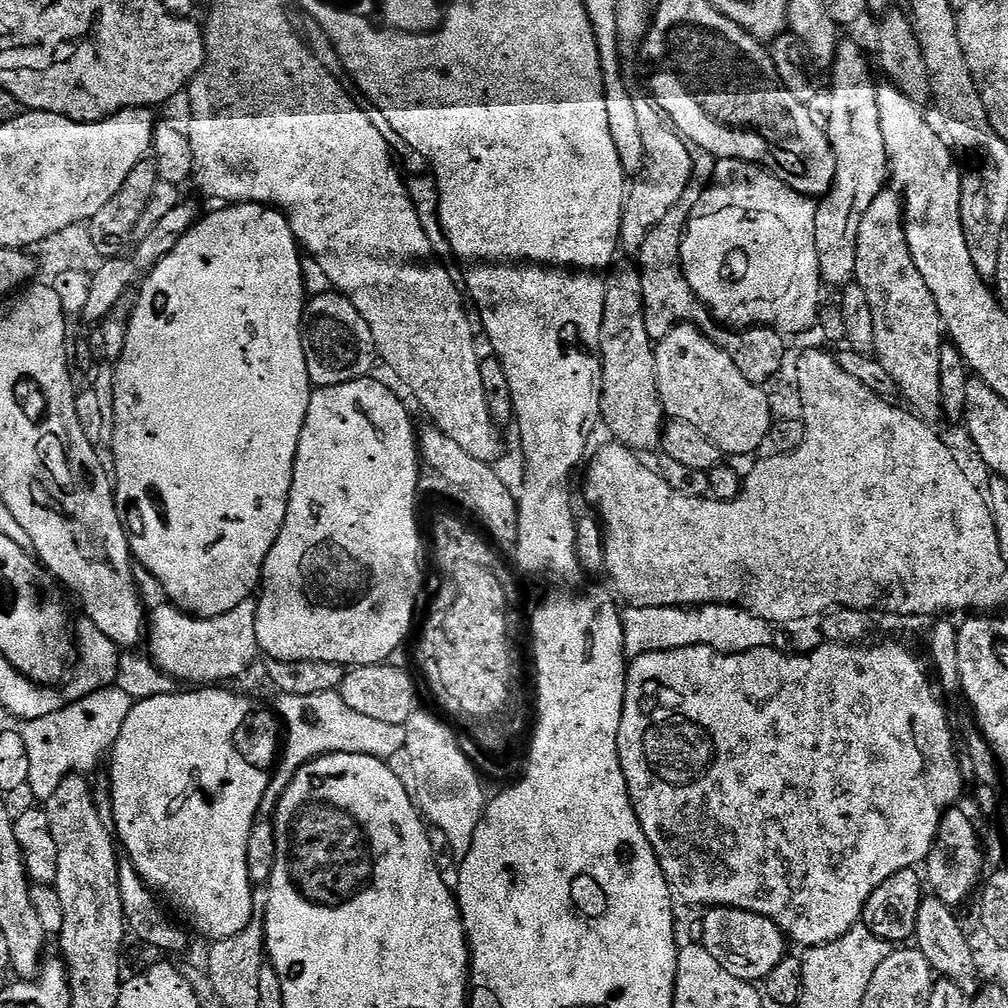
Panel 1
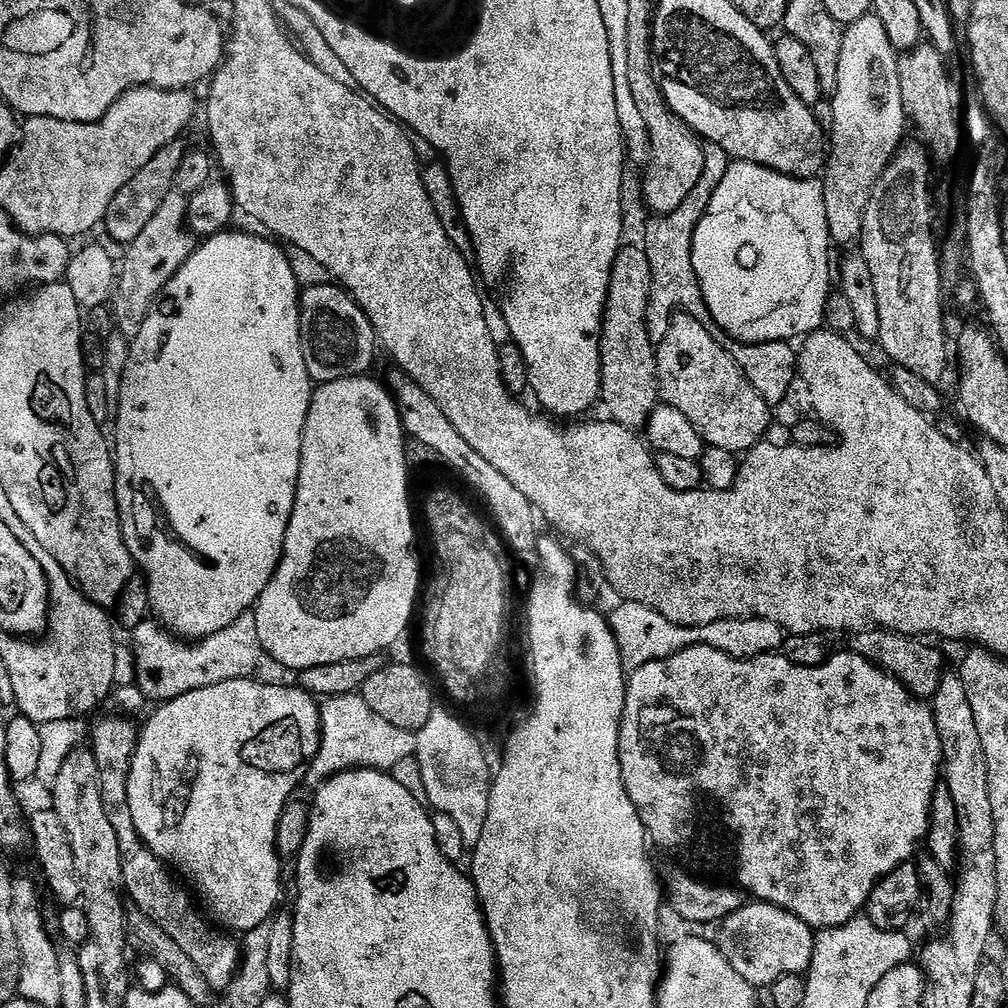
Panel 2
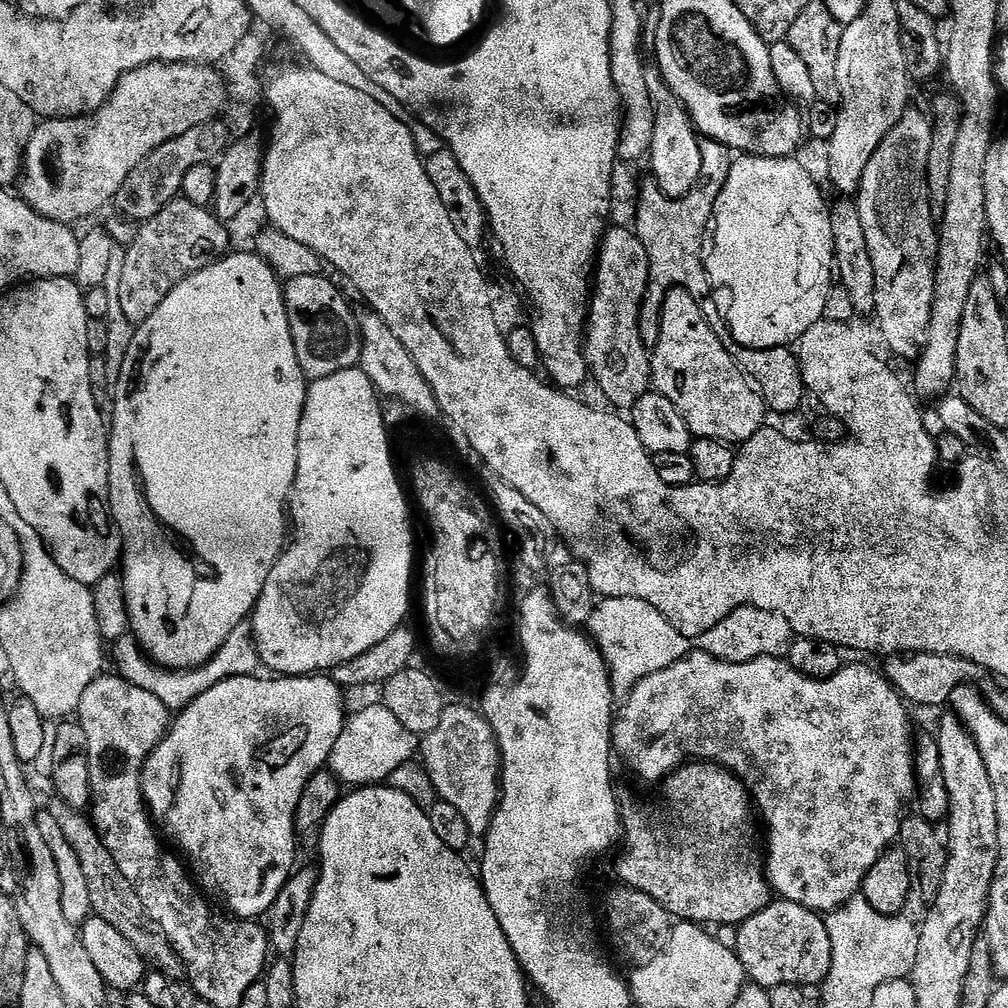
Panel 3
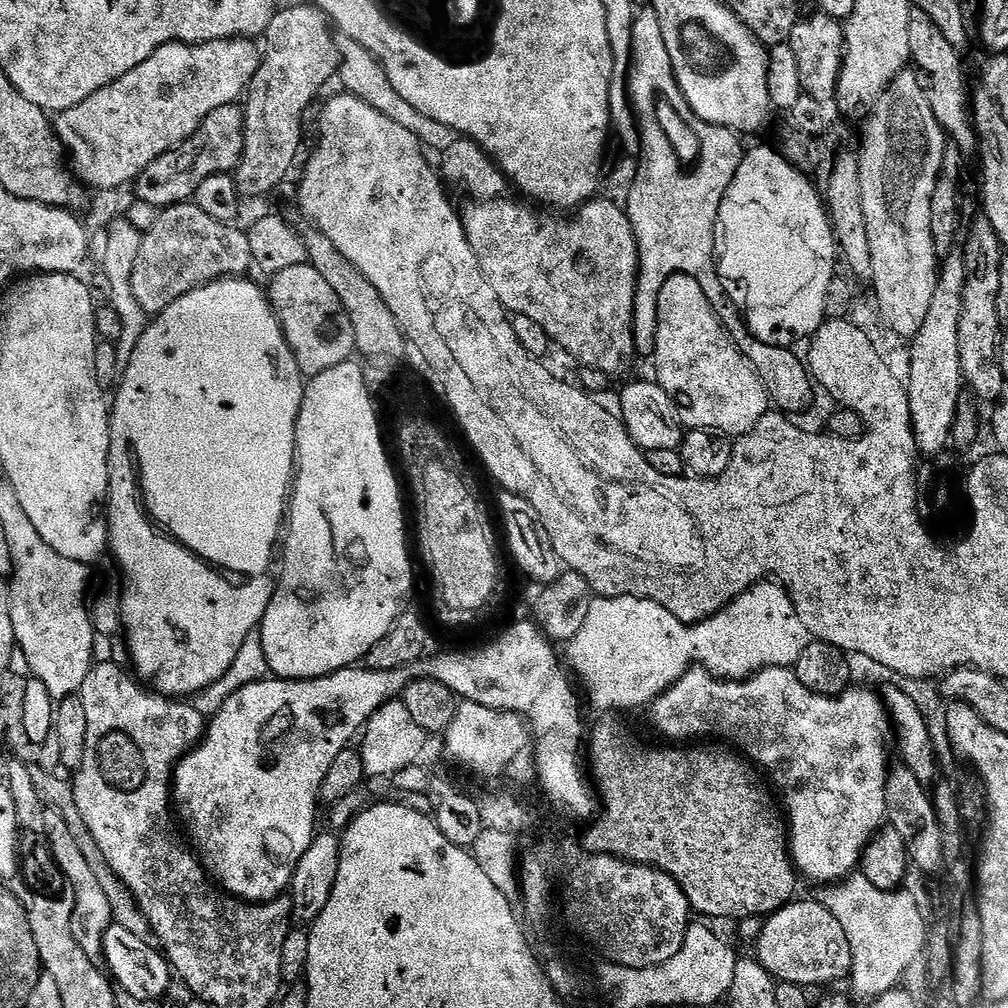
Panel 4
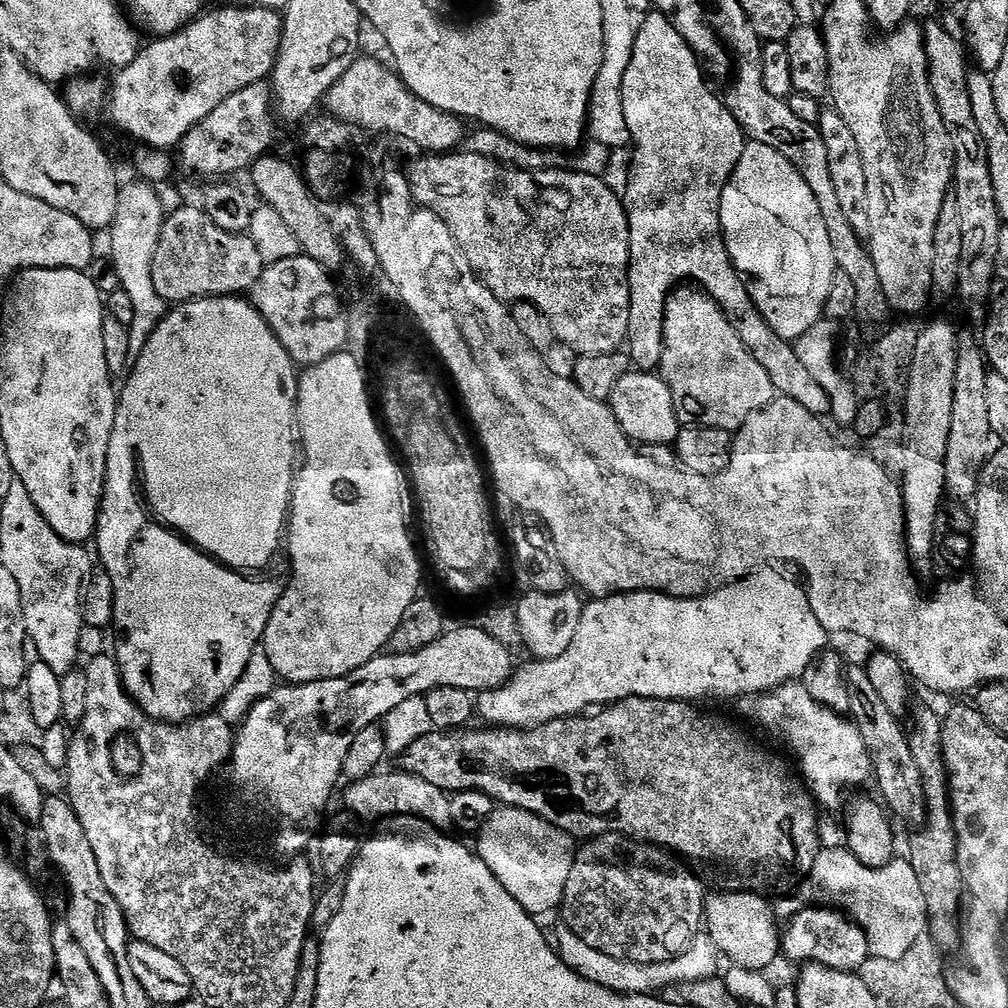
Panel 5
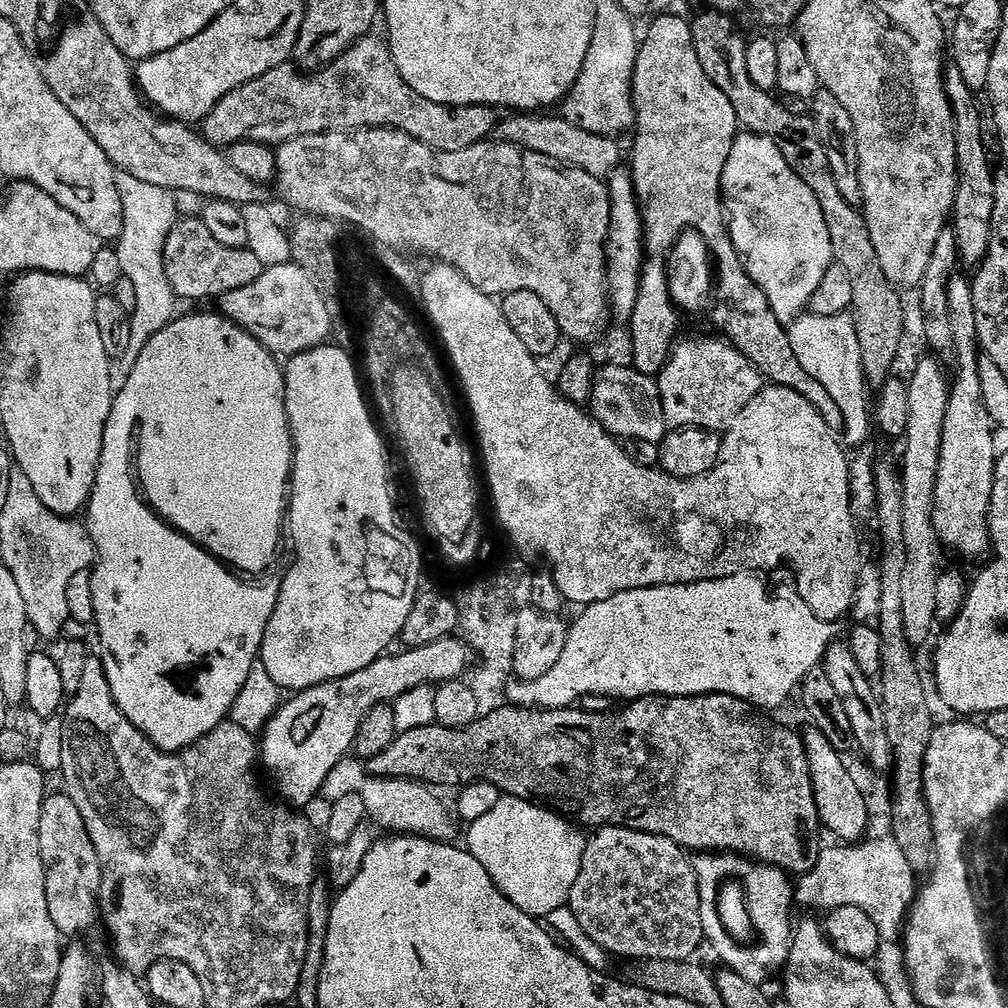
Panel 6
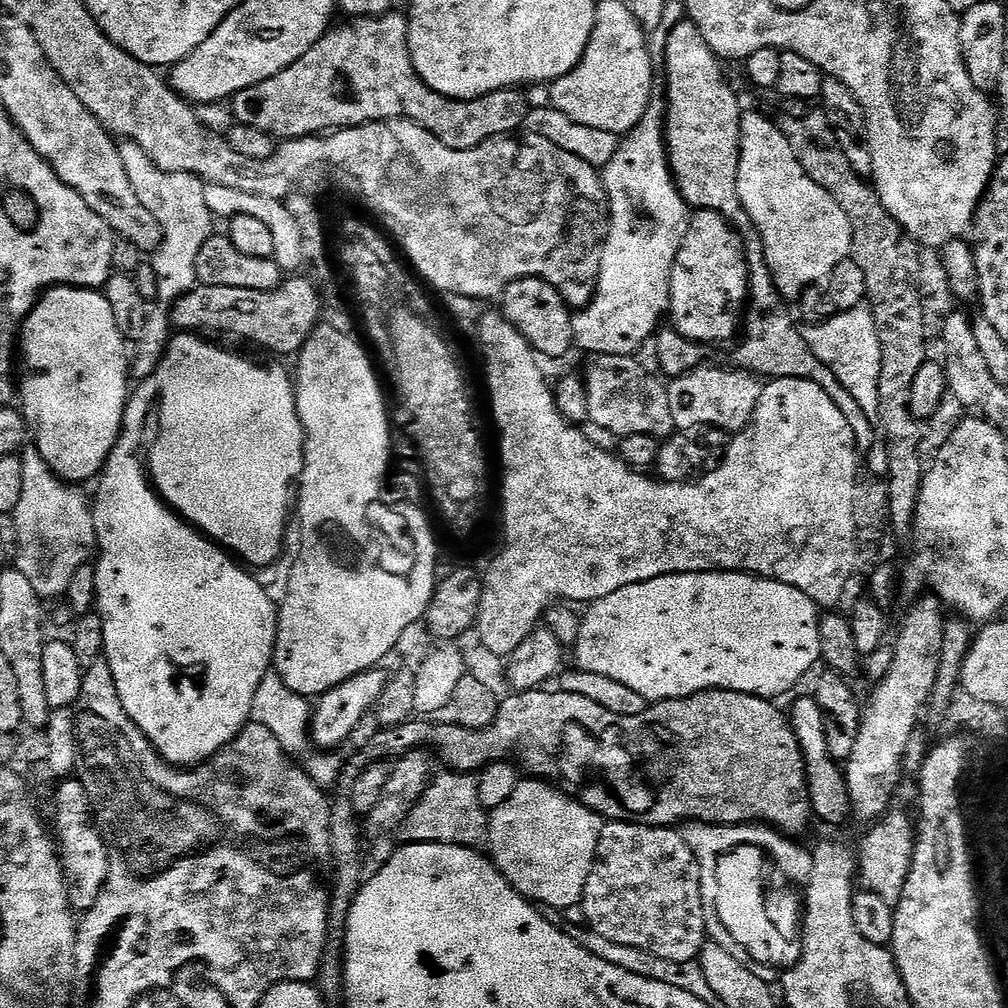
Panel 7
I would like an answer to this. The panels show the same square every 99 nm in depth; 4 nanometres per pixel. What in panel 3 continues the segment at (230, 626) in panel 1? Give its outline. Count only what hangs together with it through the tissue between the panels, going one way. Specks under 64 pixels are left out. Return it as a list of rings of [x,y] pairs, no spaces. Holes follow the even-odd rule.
[[[237,630],[211,660],[187,670],[164,667],[148,652],[142,650],[141,645],[132,638],[115,641],[114,648],[116,648],[116,660],[120,663],[119,675],[134,686],[142,686],[142,690],[154,694],[169,710],[189,708],[198,698],[202,698],[202,694],[206,694],[206,690],[218,686],[231,676],[251,676],[258,668],[256,642],[253,633],[248,630]]]

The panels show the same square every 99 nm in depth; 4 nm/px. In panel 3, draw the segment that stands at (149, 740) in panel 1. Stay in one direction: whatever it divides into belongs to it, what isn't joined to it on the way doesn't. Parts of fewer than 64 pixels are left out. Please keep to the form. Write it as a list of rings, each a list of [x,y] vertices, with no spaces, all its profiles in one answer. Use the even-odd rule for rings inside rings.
[[[260,674],[251,676],[231,676],[228,680],[222,681],[218,686],[206,690],[202,698],[198,698],[189,708],[183,709],[180,716],[175,717],[174,723],[168,731],[164,741],[155,748],[151,758],[148,760],[148,767],[144,769],[144,799],[148,811],[162,825],[163,831],[176,839],[176,844],[181,848],[179,851],[190,861],[191,867],[196,867],[195,875],[202,881],[203,887],[217,888],[224,895],[228,903],[227,911],[231,915],[242,920],[256,920],[264,918],[272,911],[272,907],[278,902],[278,898],[284,892],[284,887],[290,883],[296,864],[296,844],[298,845],[298,831],[296,828],[296,811],[300,805],[302,794],[306,786],[317,772],[321,771],[328,763],[334,746],[340,735],[344,733],[346,715],[344,716],[344,696],[341,685],[332,681],[331,675],[313,674],[310,676],[281,676],[279,678],[268,678],[263,680]]]

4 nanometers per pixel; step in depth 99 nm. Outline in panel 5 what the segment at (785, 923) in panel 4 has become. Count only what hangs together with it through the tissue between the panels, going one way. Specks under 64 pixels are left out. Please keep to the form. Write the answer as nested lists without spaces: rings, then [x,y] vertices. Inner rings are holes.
[[[804,906],[799,909],[801,912],[789,922],[788,928],[782,932],[782,952],[785,957],[792,960],[807,962],[810,964],[821,964],[827,968],[833,968],[839,972],[859,973],[860,967],[869,958],[868,936],[863,928],[855,920],[849,918],[843,911],[833,910],[828,906]]]

